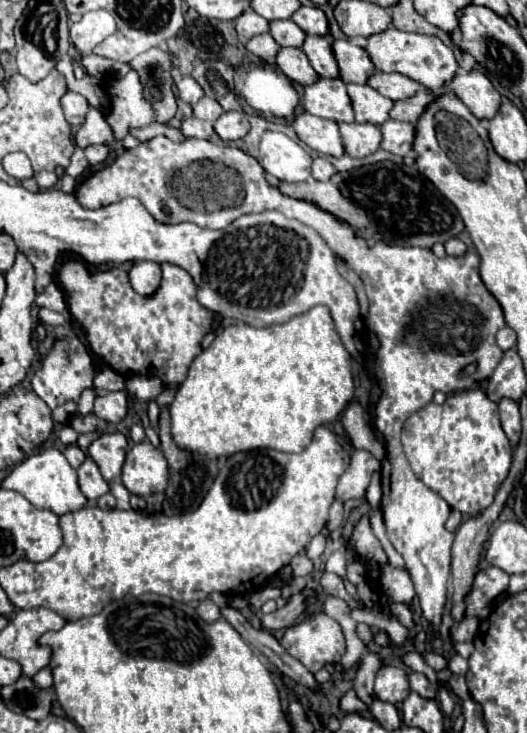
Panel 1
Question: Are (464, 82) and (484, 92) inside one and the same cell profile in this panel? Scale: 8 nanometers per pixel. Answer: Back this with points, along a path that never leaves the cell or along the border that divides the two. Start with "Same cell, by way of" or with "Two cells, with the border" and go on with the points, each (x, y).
Same cell, by way of (480, 84)

